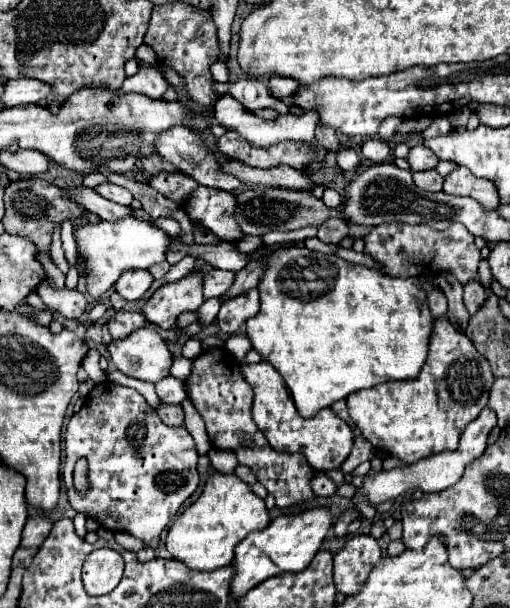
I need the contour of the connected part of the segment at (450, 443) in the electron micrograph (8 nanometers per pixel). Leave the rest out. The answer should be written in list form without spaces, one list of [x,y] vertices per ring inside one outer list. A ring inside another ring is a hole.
[[[440,316],[434,320],[432,334],[430,334],[428,358],[426,358],[418,378],[398,380],[398,382],[382,382],[376,388],[358,390],[346,398],[346,404],[348,404],[350,418],[360,428],[362,436],[376,450],[396,456],[404,464],[414,464],[432,454],[458,448],[460,434],[474,418],[478,418],[478,414],[486,406],[492,384],[494,384],[494,376],[492,376],[488,360],[482,358],[482,354],[474,348],[474,344],[470,342],[468,336],[458,332],[446,316]]]

